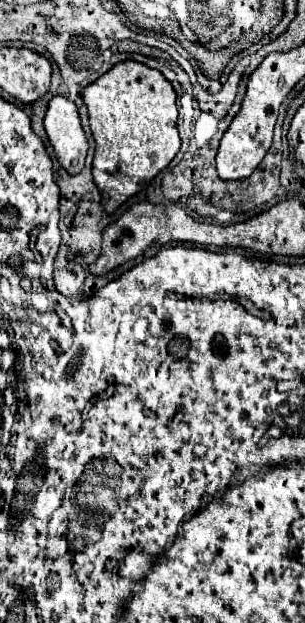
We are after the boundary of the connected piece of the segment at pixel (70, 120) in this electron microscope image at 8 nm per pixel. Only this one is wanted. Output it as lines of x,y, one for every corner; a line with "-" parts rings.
53,95
47,105
45,131
59,157
61,167
71,175
79,173
85,165
87,137
81,129
75,103
63,95

